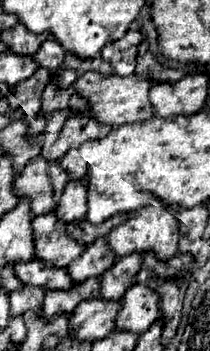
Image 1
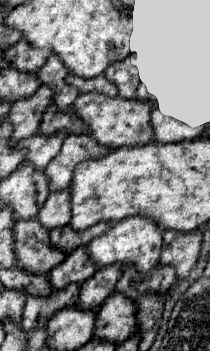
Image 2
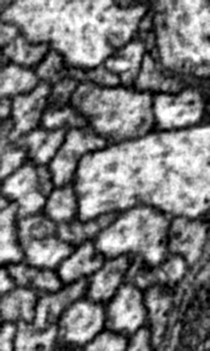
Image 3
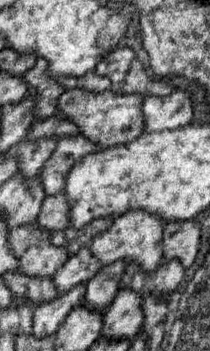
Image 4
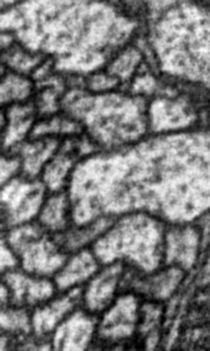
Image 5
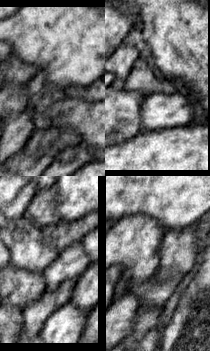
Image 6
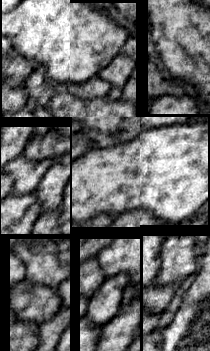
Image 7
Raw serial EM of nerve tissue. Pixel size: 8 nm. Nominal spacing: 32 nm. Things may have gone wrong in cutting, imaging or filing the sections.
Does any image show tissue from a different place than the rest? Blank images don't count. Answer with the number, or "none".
none

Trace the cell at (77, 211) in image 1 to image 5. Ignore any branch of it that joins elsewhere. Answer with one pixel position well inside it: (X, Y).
(54, 216)

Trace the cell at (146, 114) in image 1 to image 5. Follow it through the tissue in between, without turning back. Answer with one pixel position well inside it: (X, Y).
(113, 119)

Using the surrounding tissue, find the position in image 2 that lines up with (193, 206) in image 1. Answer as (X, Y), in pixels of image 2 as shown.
(190, 228)

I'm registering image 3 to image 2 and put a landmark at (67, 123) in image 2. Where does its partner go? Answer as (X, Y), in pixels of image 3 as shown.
(71, 113)

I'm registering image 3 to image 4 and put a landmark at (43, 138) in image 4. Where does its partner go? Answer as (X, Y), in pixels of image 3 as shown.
(50, 133)

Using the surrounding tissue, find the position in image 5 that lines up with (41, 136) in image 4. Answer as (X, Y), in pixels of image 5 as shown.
(48, 131)

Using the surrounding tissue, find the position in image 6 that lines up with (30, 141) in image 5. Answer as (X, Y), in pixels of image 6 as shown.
(29, 148)

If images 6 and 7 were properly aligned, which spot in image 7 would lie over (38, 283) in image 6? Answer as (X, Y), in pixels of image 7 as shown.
(55, 297)

